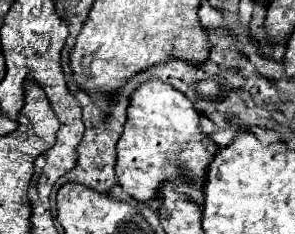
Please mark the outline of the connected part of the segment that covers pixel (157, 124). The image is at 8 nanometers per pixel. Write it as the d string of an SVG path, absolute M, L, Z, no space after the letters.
M148 79L130 95L126 127L116 145L116 177L122 189L138 201L156 197L160 185L170 181L180 187L180 193L202 205L206 169L216 151L218 145L200 129L194 103L168 83L162 83L162 79Z

